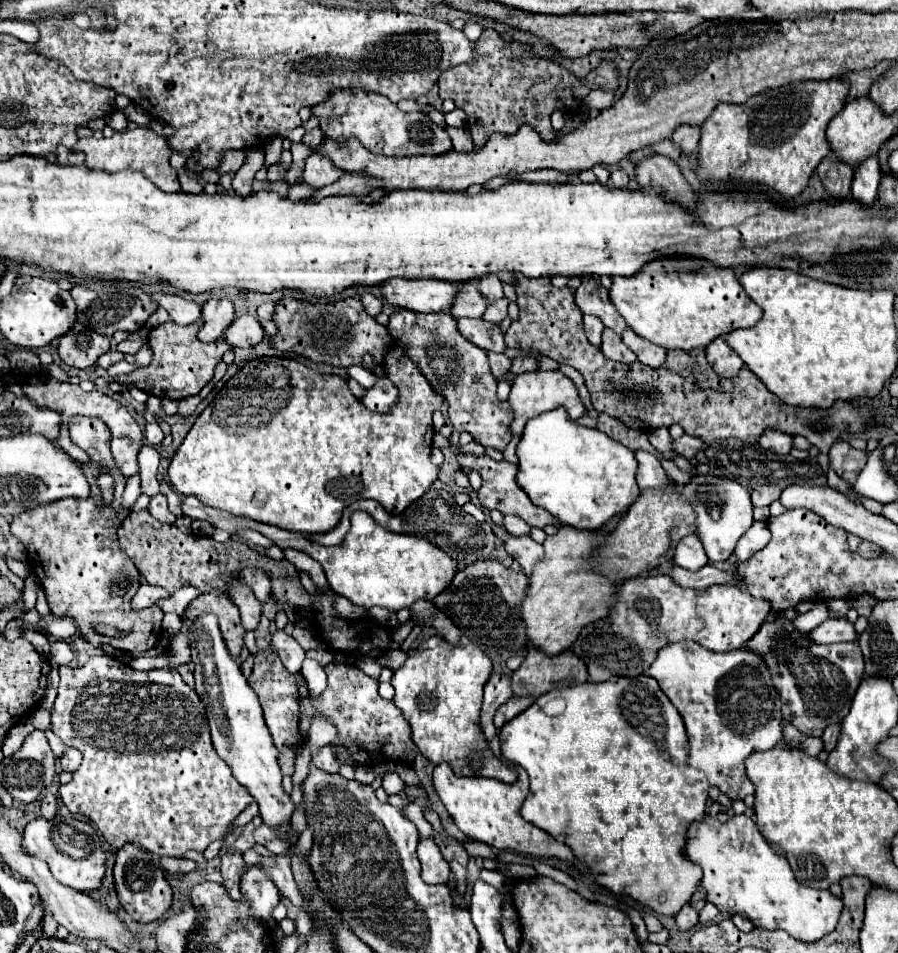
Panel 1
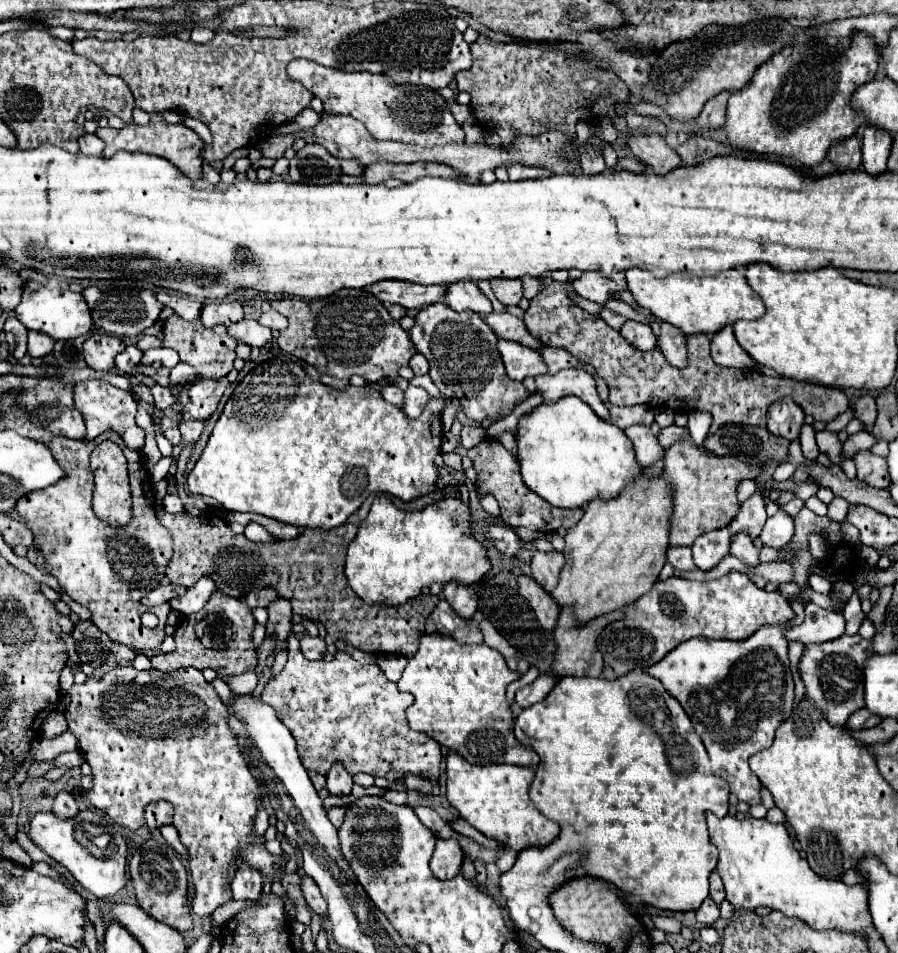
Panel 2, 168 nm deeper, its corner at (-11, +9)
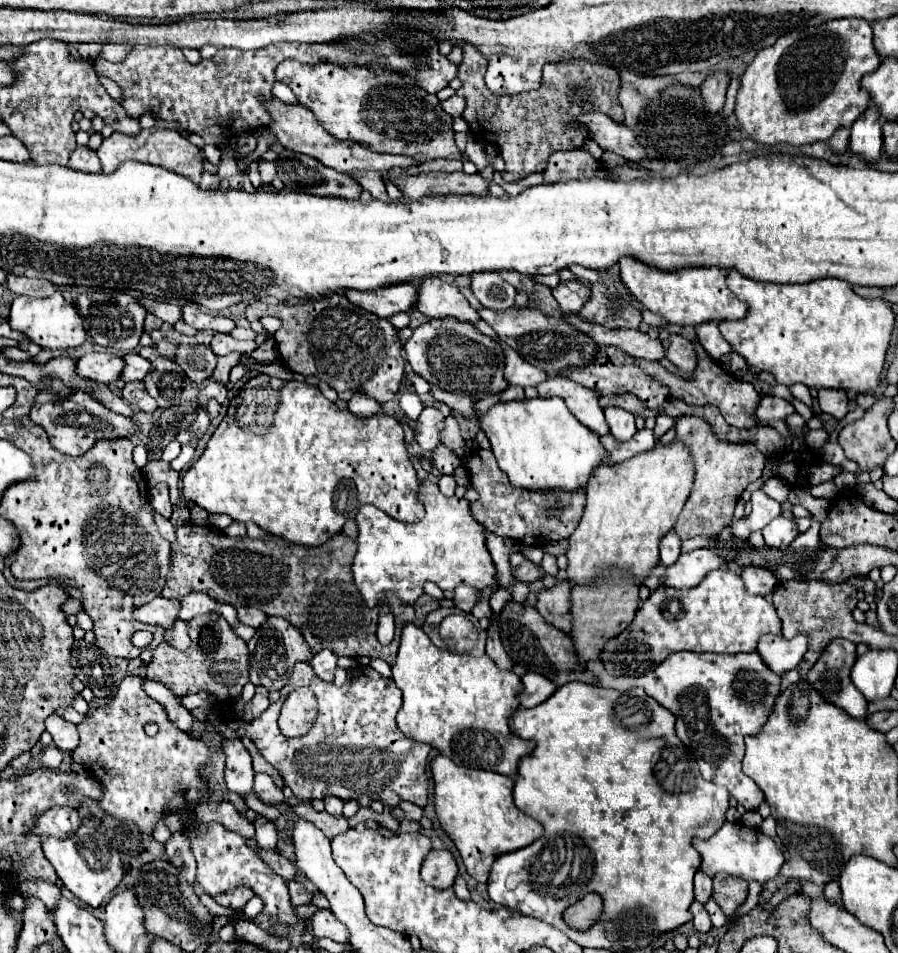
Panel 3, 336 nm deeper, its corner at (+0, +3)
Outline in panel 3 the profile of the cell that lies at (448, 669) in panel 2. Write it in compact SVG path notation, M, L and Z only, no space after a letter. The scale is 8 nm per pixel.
M405 624L401 632L397 662L393 664L393 680L403 692L403 706L397 712L399 730L415 742L437 748L457 766L491 770L515 778L519 760L531 754L535 748L533 742L521 740L509 730L509 716L519 708L517 694L523 690L521 678L511 670L499 670L487 656L475 658L469 654L453 654L449 650L441 650L427 638L421 628L415 624Z

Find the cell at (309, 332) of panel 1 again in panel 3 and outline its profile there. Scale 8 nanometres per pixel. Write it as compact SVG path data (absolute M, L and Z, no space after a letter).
M333 294L331 298L323 300L307 300L307 302L275 304L275 306L253 302L247 308L247 318L257 320L261 316L275 316L283 322L281 330L275 334L277 350L281 354L283 364L293 372L299 372L303 376L315 376L321 382L327 382L331 388L337 390L341 400L349 400L353 392L365 392L369 398L375 398L379 404L383 404L387 400L393 400L395 394L399 392L405 376L405 360L401 356L401 342L397 338L397 330L391 326L389 320L379 318L351 304L345 294Z

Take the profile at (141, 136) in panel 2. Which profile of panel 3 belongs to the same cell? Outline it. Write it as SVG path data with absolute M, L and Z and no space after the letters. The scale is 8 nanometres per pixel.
M147 128L147 130L141 130L137 136L125 136L125 134L113 132L109 138L105 138L101 142L101 146L97 148L97 156L101 160L101 166L103 166L105 174L113 172L117 168L117 164L121 164L123 160L137 160L137 162L149 162L149 164L167 168L175 174L181 174L181 176L189 178L195 184L201 182L203 160L205 160L201 148L193 146L177 130L169 130L169 128Z

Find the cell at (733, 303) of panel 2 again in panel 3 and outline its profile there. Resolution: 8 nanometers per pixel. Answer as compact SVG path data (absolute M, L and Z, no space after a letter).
M621 258L621 280L627 290L653 314L669 324L699 326L705 322L739 320L747 314L749 306L739 300L725 284L725 272L719 268L685 268L683 272L659 272L641 264L639 260Z

